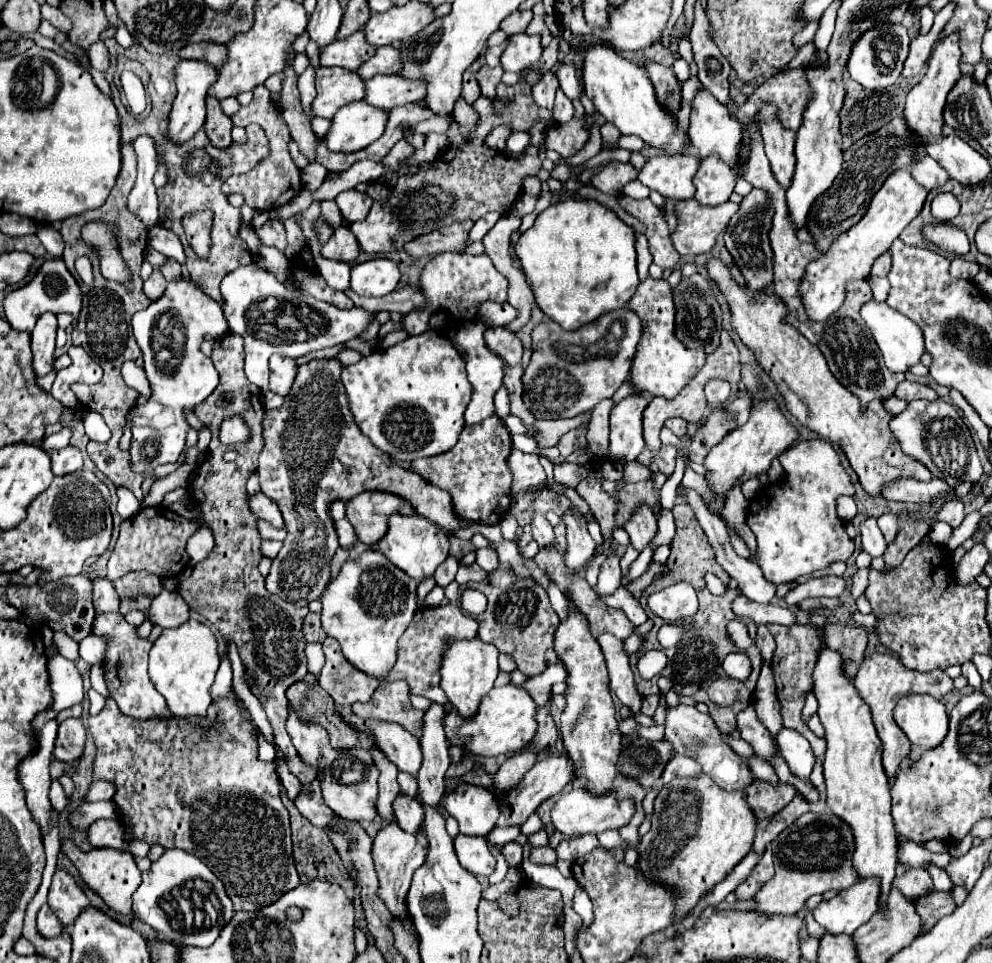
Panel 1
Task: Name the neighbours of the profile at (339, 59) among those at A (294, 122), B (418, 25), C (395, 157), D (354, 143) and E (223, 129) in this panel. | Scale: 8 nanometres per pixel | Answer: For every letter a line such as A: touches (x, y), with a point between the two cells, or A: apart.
A: apart
B: touches (368, 41)
C: apart
D: apart
E: apart

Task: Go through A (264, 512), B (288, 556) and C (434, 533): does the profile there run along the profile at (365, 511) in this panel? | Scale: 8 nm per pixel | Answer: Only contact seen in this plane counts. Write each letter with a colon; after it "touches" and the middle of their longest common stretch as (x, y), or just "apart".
A: apart
B: touches (381, 490)
C: touches (388, 527)

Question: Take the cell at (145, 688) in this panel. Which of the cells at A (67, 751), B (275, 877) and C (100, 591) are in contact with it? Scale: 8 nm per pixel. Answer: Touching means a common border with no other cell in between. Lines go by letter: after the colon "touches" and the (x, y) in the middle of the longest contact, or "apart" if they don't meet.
A: apart
B: touches (136, 717)
C: touches (106, 612)

